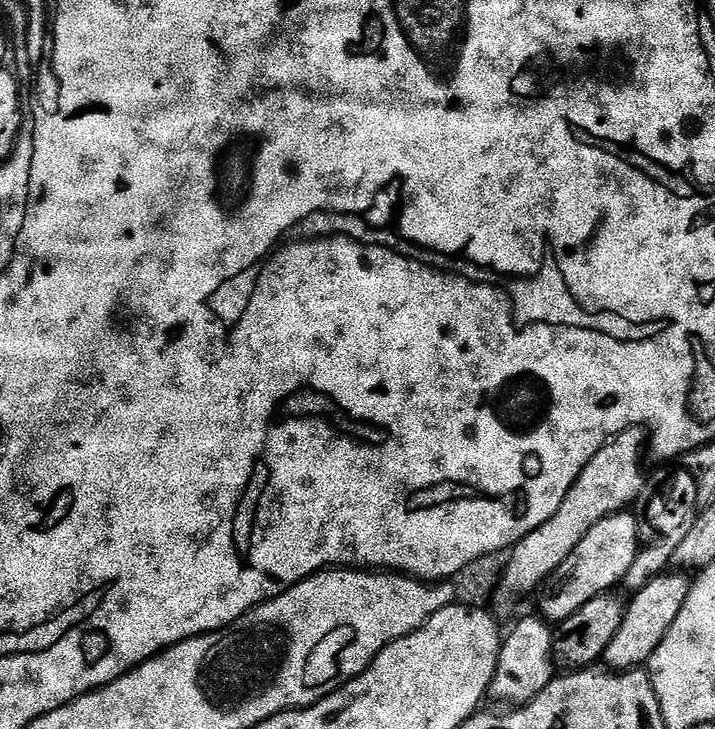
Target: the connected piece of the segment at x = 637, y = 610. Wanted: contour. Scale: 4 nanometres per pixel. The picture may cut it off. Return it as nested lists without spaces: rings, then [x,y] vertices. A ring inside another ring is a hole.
[[[669,570],[658,574],[642,590],[638,590],[627,601],[622,618],[622,627],[610,646],[606,646],[603,663],[614,672],[631,672],[647,665],[648,660],[658,650],[658,642],[666,638],[666,630],[674,626],[674,618],[682,611],[682,602],[686,602],[686,594],[690,594],[692,580],[683,571]]]

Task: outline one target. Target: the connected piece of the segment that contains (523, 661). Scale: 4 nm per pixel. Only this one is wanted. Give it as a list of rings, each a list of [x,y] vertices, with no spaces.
[[[533,614],[520,620],[512,628],[512,633],[503,637],[498,654],[498,666],[494,670],[491,699],[505,700],[508,706],[529,704],[554,679],[554,661],[552,658],[553,629],[549,621]]]

